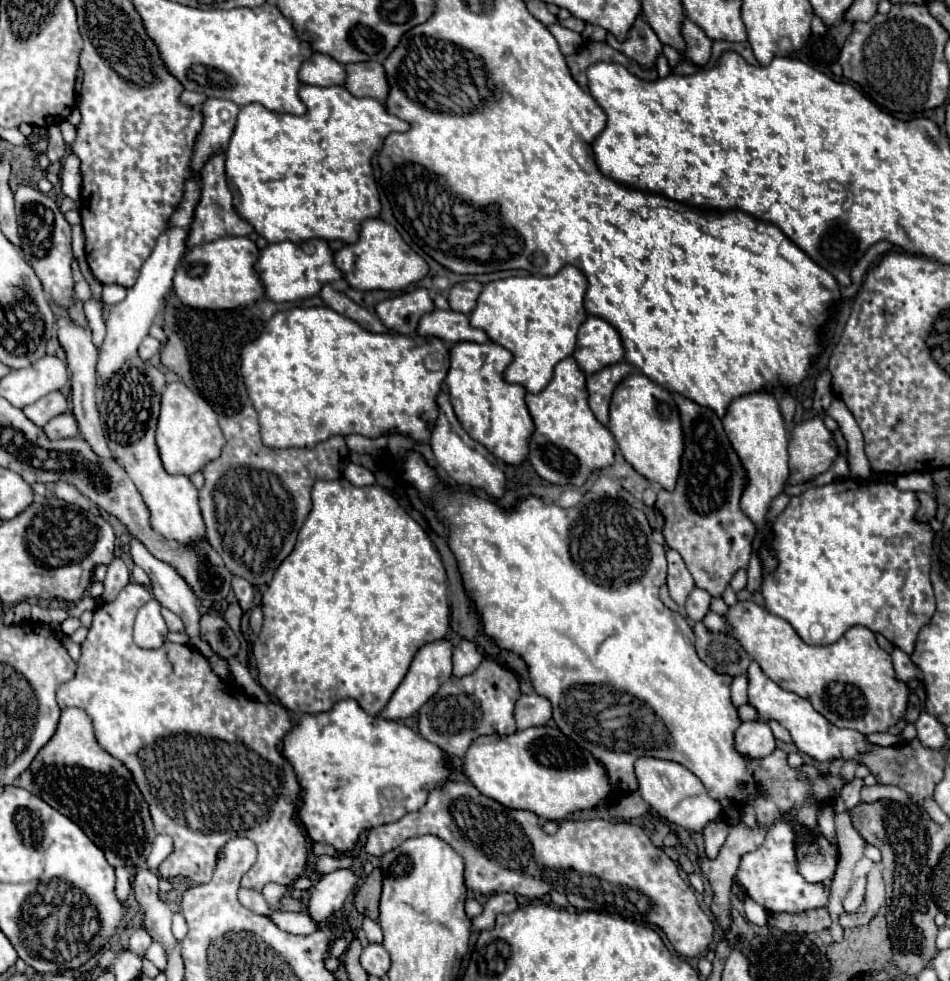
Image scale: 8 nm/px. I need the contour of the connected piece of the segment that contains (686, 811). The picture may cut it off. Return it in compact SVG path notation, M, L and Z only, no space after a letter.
M643 756L635 762L635 776L637 776L639 796L669 824L677 824L687 830L701 832L709 820L715 820L721 814L719 802L709 798L703 782L677 762Z

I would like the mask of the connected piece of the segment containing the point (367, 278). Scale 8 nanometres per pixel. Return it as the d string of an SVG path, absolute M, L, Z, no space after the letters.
M381 218L365 220L361 224L359 240L335 252L335 264L345 274L347 282L357 290L399 292L425 278L429 272L429 264L417 252L411 250L411 246L401 238L401 234L391 224L383 222Z

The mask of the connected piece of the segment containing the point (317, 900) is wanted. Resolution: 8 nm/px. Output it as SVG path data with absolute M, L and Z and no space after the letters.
M335 870L319 878L311 886L307 912L315 922L325 922L337 910L341 910L343 902L353 894L357 886L357 876L351 870Z

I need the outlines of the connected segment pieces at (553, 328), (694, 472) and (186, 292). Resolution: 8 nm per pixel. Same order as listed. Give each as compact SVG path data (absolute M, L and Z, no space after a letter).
M565 266L555 276L525 276L525 278L511 276L505 280L489 282L483 288L477 300L477 308L473 310L469 320L473 328L485 330L495 344L501 344L513 354L513 362L505 370L507 382L521 384L531 394L539 394L551 382L555 366L573 354L577 344L577 330L587 318L587 310L583 306L585 290L587 290L587 278L575 266Z
M673 394L673 398L683 422L685 454L677 488L673 492L659 490L655 508L665 518L663 536L667 546L681 554L695 586L719 598L729 586L733 574L737 570L747 570L753 552L755 524L739 508L745 472L717 414L679 394Z
M227 236L195 246L181 258L177 274L173 278L175 294L187 306L201 310L235 310L253 306L259 298L265 296L263 282L255 270L259 256L261 250L257 244L241 236Z

